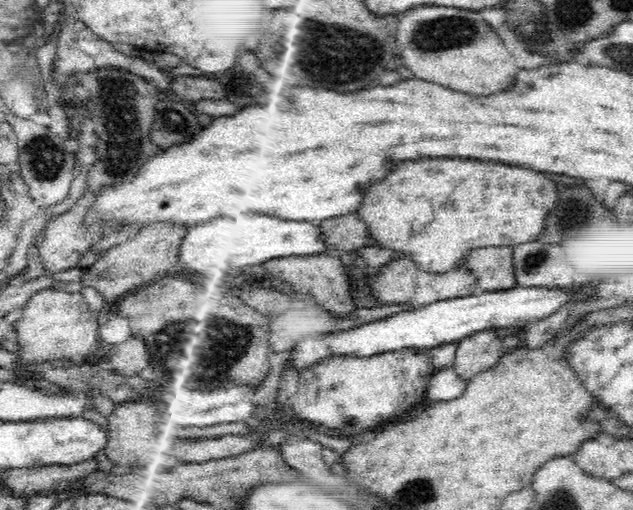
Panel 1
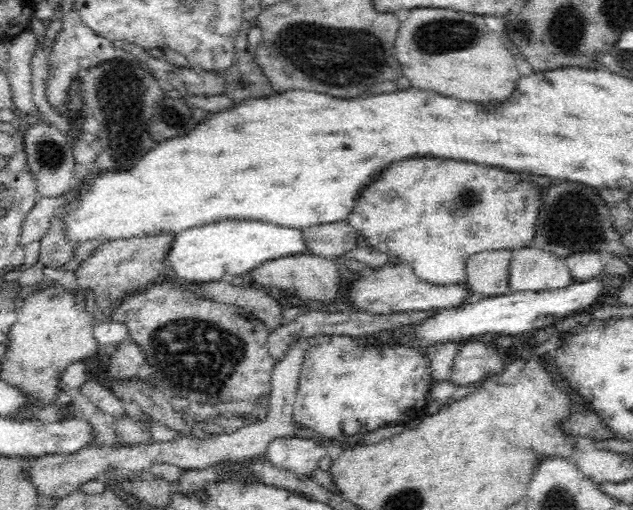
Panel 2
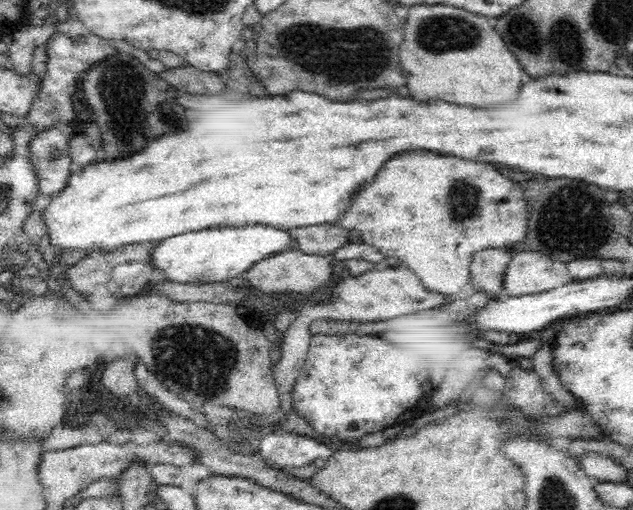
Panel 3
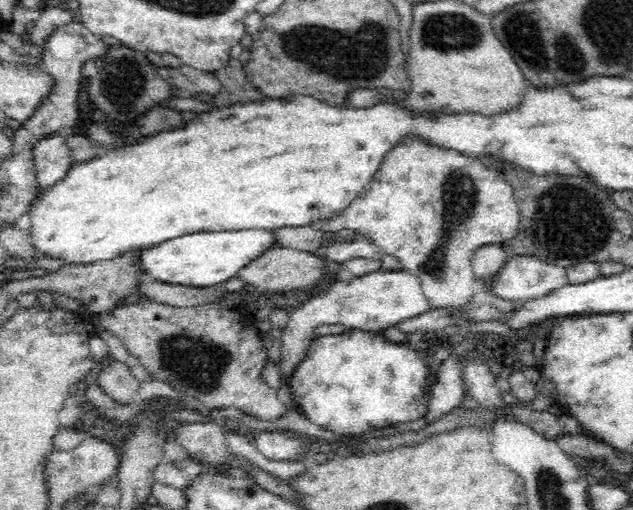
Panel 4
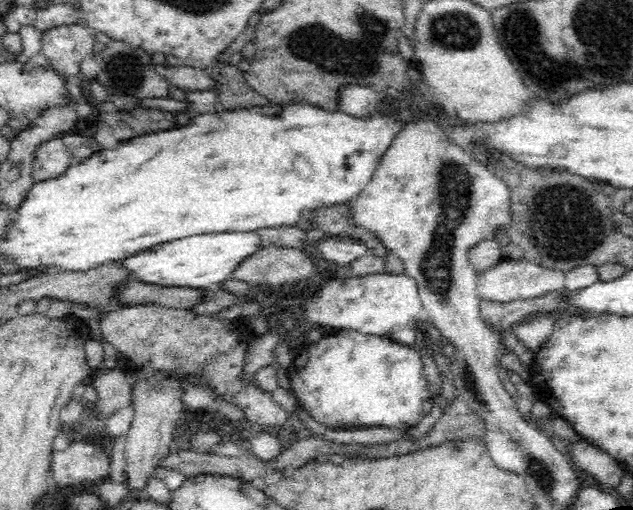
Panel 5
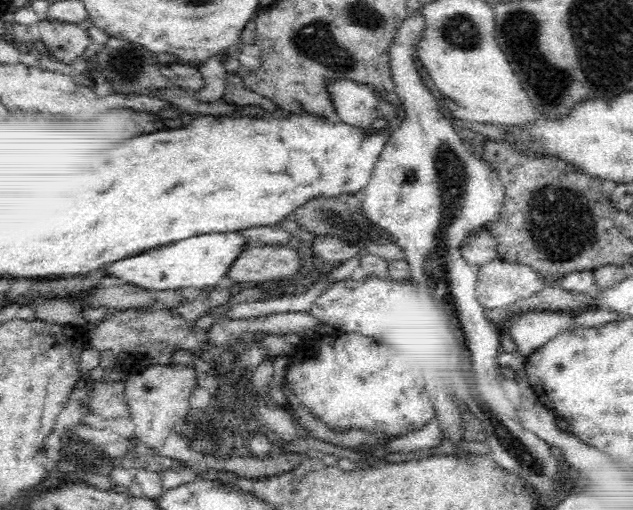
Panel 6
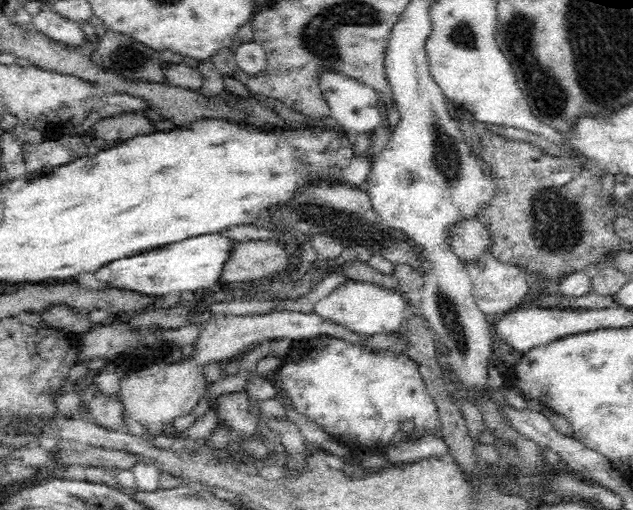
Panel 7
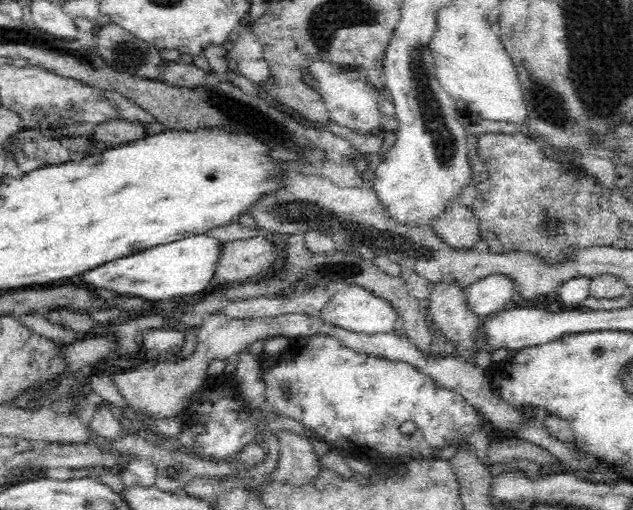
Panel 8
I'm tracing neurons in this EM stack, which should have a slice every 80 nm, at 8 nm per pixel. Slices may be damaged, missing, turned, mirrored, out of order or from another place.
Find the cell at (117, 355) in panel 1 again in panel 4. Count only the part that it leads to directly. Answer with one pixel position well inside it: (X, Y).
(117, 379)

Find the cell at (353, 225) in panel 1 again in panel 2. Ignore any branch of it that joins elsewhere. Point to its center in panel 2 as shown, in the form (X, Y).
(331, 241)

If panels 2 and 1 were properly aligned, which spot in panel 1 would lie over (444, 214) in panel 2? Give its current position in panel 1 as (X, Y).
(446, 210)

